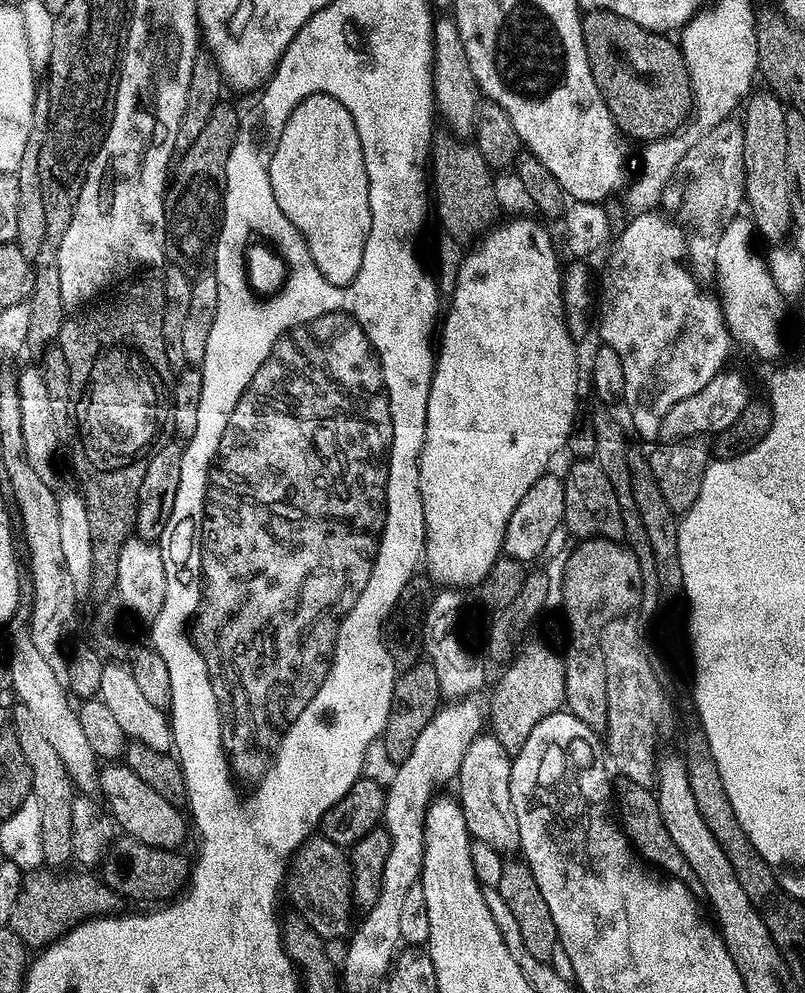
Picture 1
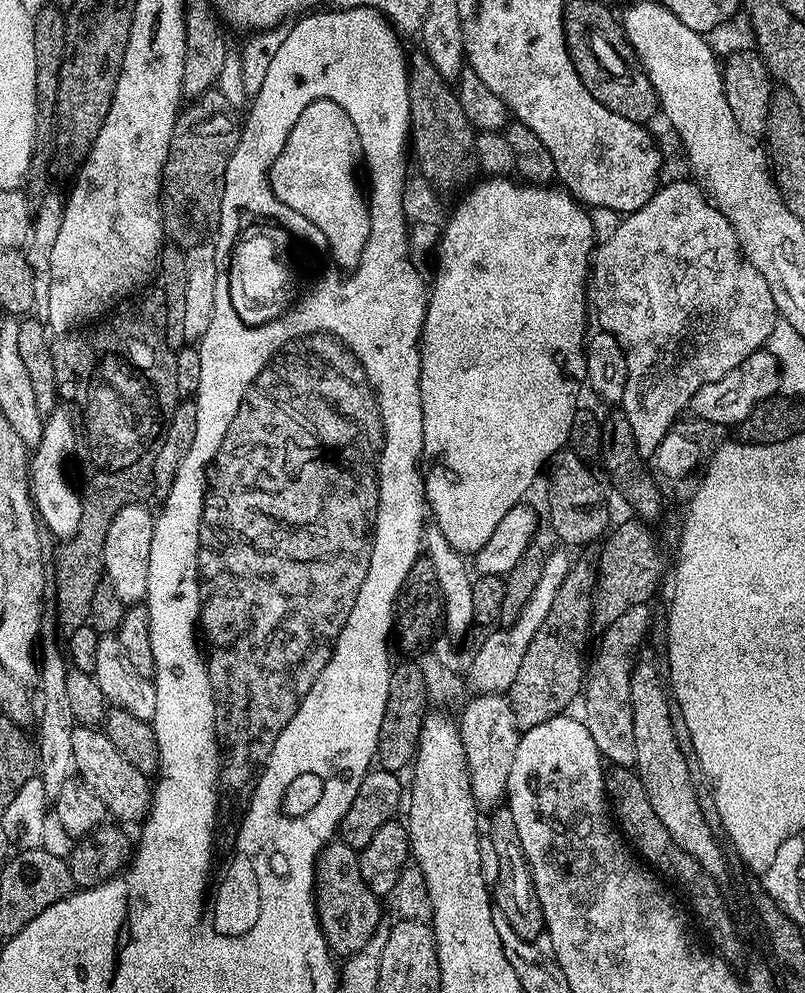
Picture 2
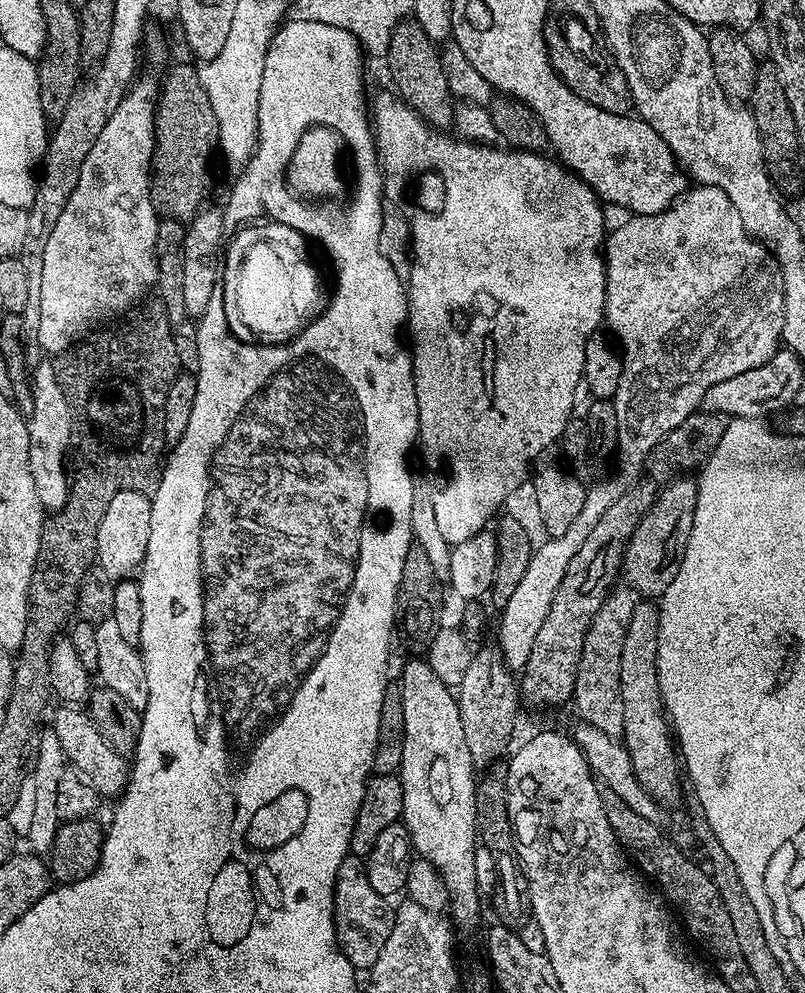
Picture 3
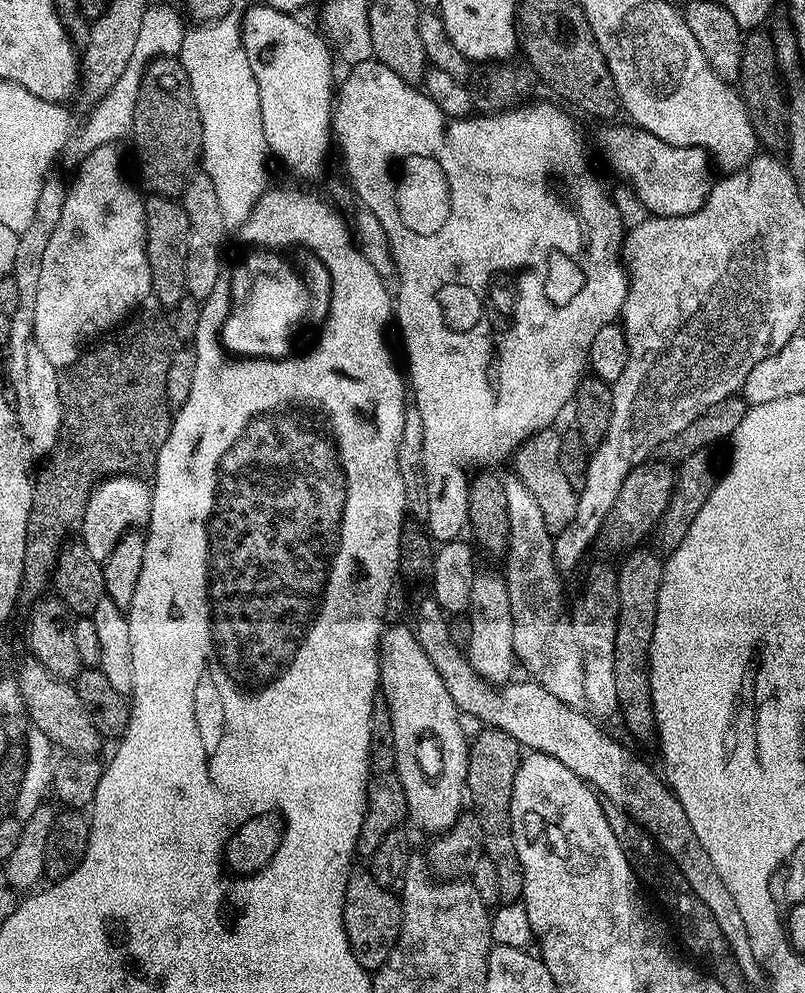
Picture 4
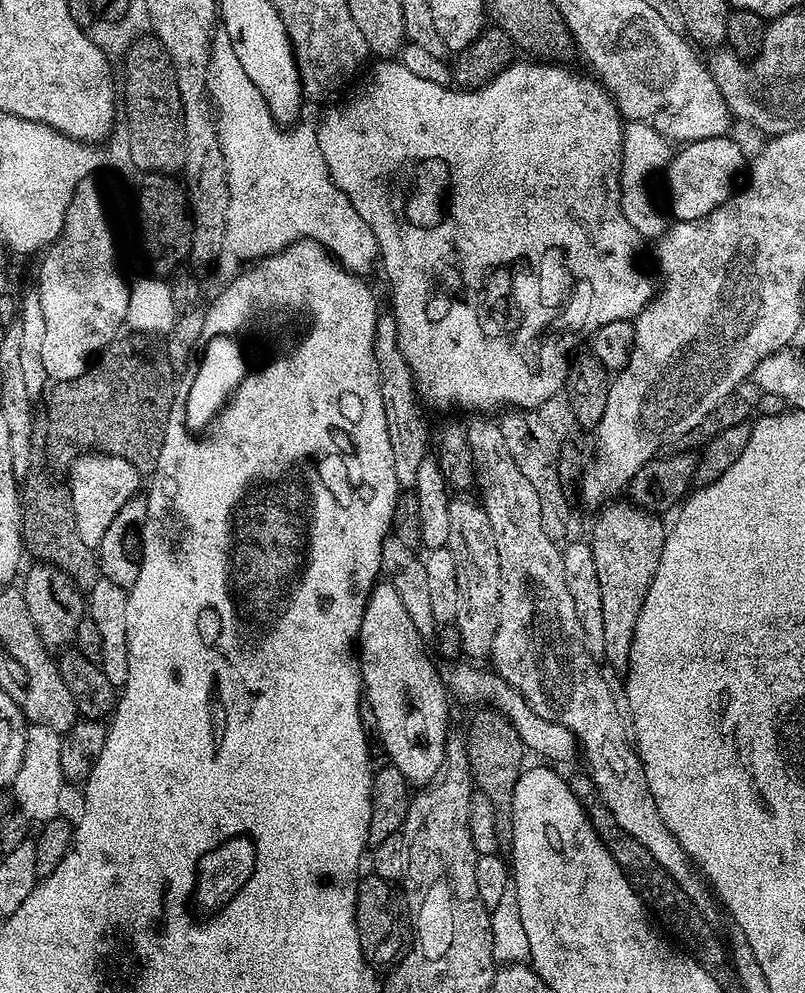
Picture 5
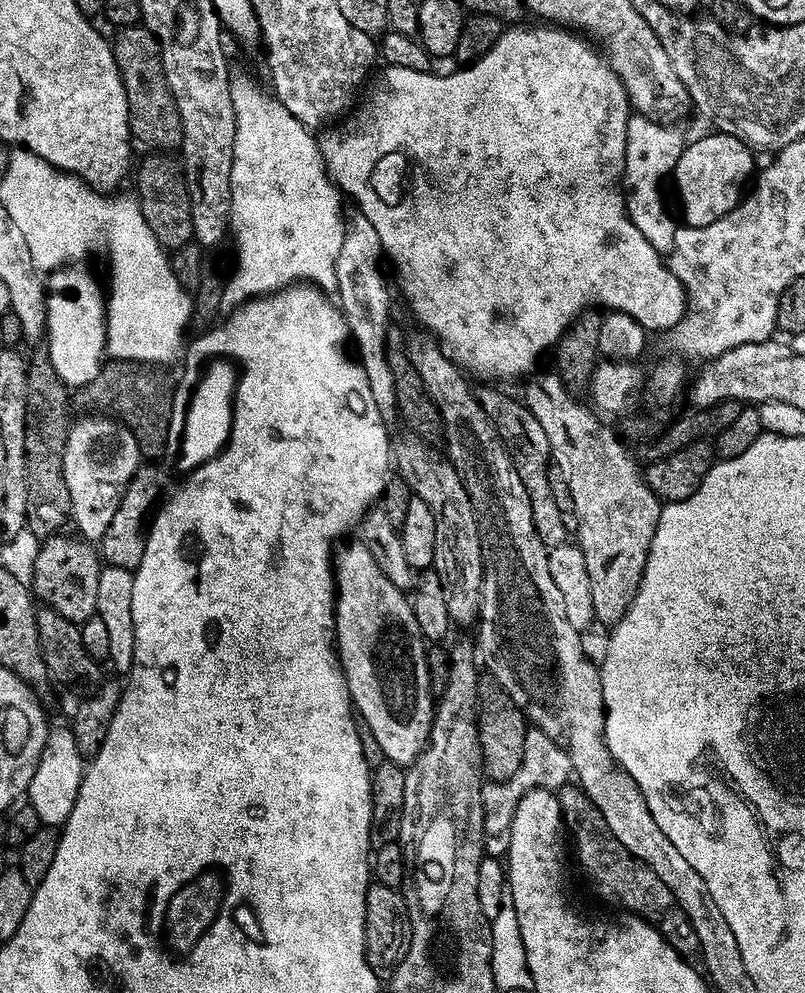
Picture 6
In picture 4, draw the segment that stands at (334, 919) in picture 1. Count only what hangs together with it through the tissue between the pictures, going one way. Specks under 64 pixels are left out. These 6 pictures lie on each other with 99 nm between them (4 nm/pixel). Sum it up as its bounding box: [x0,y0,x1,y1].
[342,866,403,973]

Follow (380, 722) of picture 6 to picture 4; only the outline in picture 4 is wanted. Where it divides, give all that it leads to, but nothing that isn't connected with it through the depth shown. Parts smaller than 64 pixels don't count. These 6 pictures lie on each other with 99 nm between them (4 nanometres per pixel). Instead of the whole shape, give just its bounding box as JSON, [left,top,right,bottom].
[379,623,469,834]

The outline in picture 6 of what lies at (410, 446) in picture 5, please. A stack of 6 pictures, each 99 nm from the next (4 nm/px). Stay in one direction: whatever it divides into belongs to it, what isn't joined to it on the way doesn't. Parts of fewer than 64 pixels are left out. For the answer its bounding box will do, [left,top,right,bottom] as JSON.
[336,210,398,420]

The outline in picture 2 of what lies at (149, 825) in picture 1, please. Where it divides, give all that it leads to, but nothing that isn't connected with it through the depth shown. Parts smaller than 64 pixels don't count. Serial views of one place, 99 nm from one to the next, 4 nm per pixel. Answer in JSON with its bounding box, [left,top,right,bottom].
[72,726,152,821]

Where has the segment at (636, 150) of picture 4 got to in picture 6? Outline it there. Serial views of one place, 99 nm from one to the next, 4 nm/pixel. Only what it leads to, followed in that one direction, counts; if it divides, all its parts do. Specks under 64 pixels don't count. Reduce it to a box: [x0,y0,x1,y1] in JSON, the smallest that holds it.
[674,130,754,228]

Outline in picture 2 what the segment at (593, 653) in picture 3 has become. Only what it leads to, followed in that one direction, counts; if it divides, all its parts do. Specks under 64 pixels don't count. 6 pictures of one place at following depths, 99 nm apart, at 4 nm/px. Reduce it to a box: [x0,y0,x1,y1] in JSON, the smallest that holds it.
[582,604,651,766]

